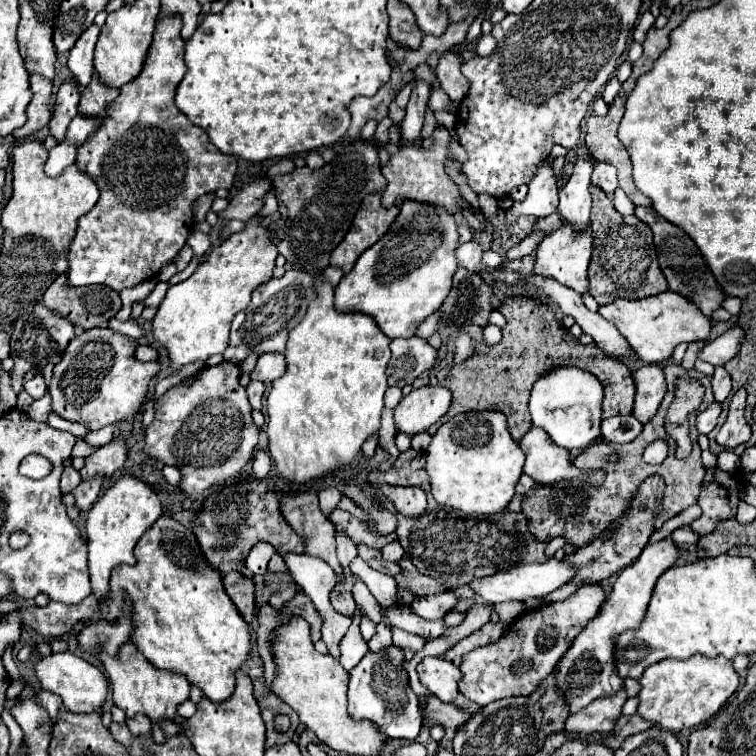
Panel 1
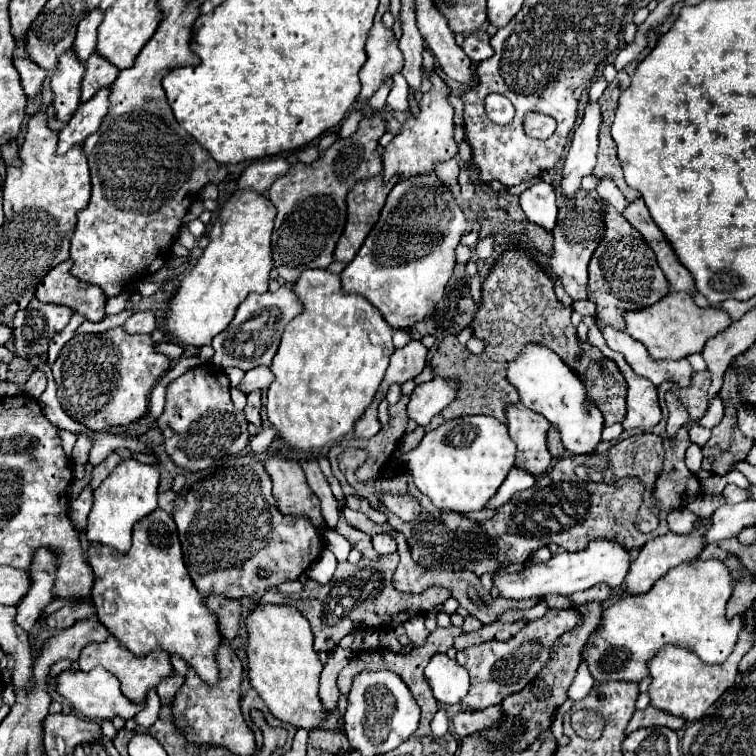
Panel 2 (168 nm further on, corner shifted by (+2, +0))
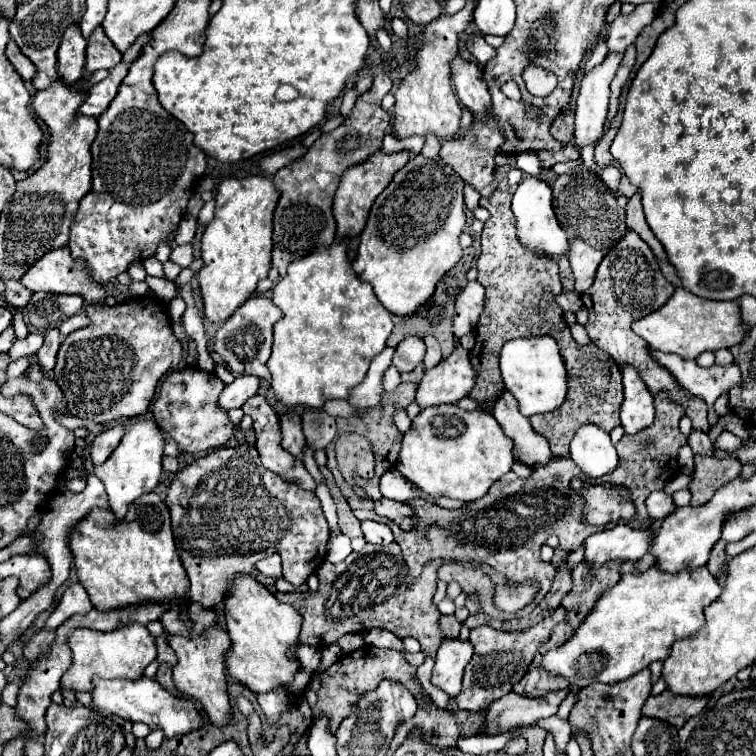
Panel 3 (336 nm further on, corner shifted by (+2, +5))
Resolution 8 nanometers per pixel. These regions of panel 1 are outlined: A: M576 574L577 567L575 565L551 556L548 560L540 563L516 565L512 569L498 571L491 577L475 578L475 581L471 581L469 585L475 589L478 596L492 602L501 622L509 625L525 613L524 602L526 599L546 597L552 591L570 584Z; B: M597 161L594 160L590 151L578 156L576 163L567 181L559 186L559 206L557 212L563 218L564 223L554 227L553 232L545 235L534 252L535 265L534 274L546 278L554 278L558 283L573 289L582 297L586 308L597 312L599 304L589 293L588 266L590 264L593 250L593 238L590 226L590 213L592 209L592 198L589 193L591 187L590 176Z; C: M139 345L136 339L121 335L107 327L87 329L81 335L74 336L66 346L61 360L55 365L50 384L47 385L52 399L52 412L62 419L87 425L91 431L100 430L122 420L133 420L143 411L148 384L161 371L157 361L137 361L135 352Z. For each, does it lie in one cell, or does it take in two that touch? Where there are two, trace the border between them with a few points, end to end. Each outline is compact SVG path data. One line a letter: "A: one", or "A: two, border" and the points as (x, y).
A: two, border (523, 602), (514, 600), (501, 601), (495, 606)
B: two, border (564, 222), (571, 224), (576, 229), (585, 229), (589, 226)
C: one

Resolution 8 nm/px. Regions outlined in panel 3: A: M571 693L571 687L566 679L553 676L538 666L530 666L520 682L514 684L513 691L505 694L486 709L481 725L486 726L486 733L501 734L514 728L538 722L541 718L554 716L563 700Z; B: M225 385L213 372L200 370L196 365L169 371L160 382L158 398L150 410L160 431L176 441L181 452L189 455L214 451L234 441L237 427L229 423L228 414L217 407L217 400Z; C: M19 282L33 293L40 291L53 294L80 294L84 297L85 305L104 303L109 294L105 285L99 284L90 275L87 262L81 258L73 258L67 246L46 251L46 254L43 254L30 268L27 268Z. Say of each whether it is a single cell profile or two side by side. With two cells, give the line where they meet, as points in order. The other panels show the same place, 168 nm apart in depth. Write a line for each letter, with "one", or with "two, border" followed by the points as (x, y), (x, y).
A: two, border (569, 686), (561, 687), (538, 697), (522, 695), (512, 691)
B: one
C: one

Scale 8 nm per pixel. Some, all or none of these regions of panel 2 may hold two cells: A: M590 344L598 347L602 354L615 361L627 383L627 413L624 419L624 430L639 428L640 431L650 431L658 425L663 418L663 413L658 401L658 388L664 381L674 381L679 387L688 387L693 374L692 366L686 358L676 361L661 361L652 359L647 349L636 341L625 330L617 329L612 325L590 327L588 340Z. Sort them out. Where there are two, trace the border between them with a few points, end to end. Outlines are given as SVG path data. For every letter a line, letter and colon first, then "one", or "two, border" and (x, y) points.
A: two, border (599, 327), (606, 344), (614, 351), (617, 351), (635, 372), (651, 380), (656, 385)

